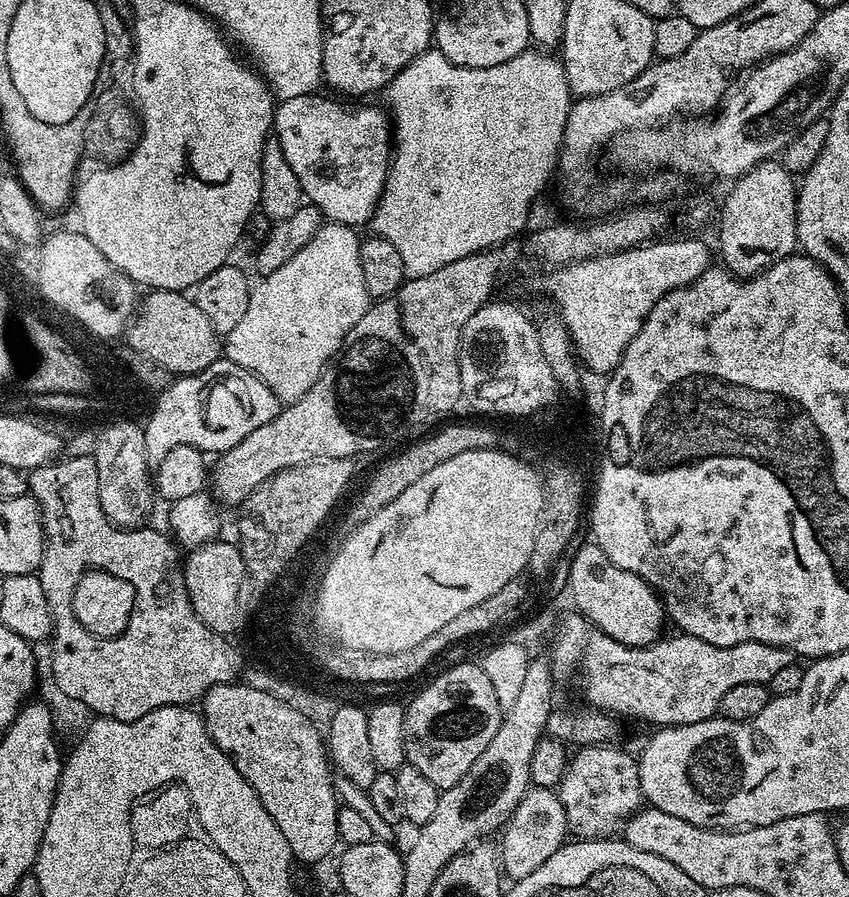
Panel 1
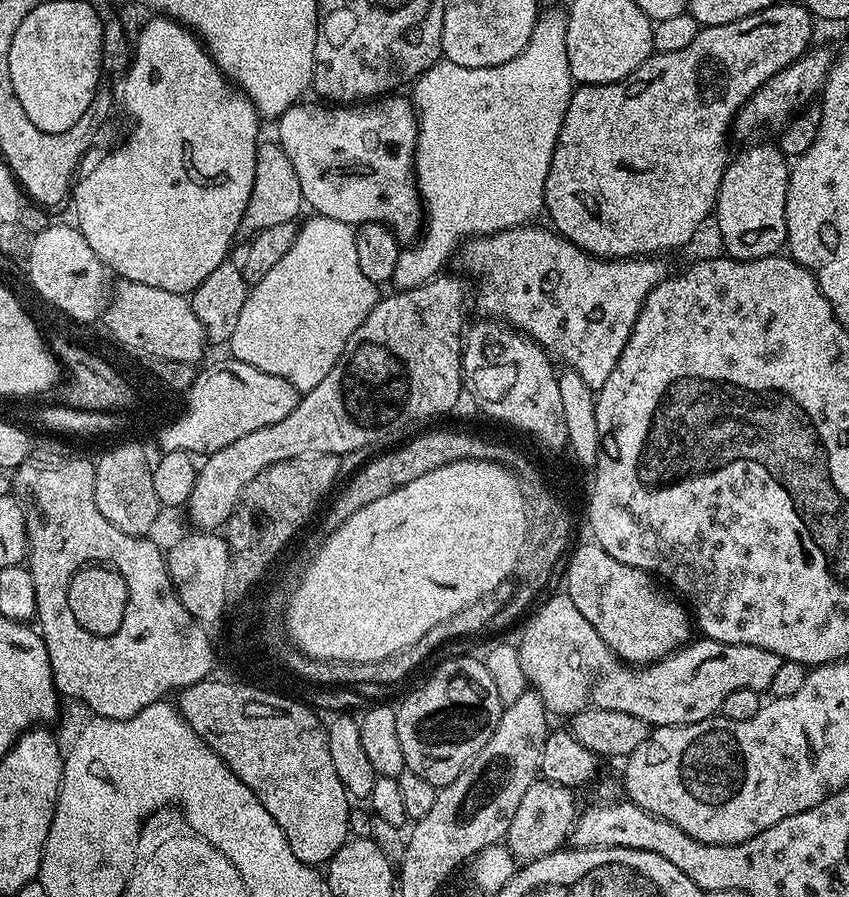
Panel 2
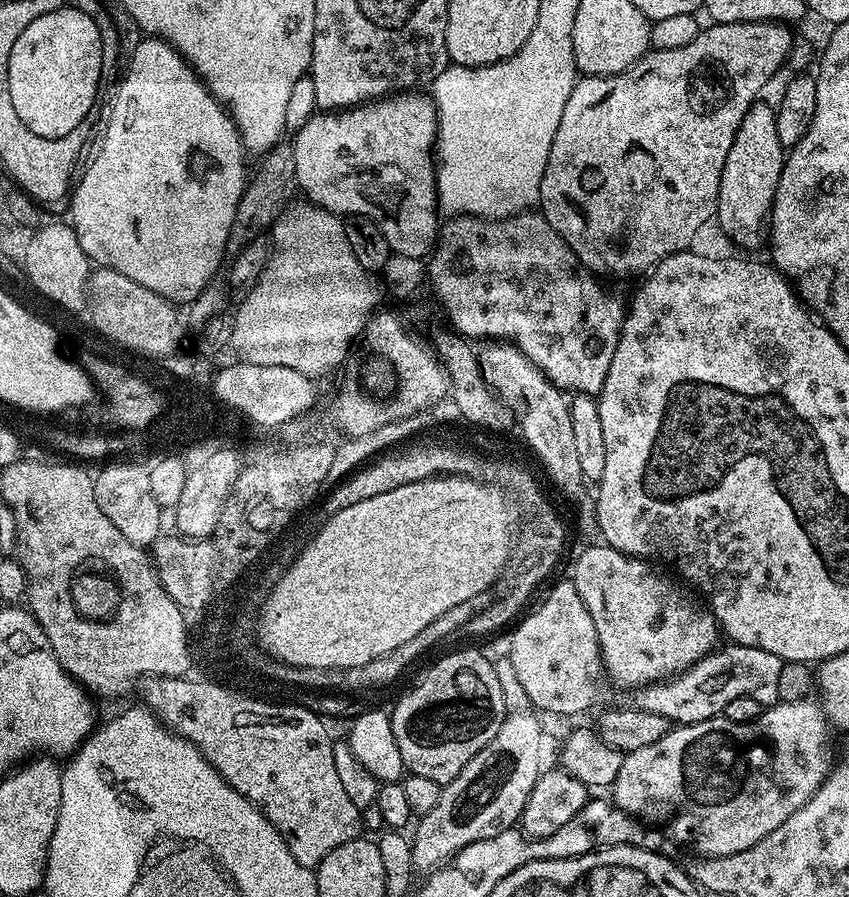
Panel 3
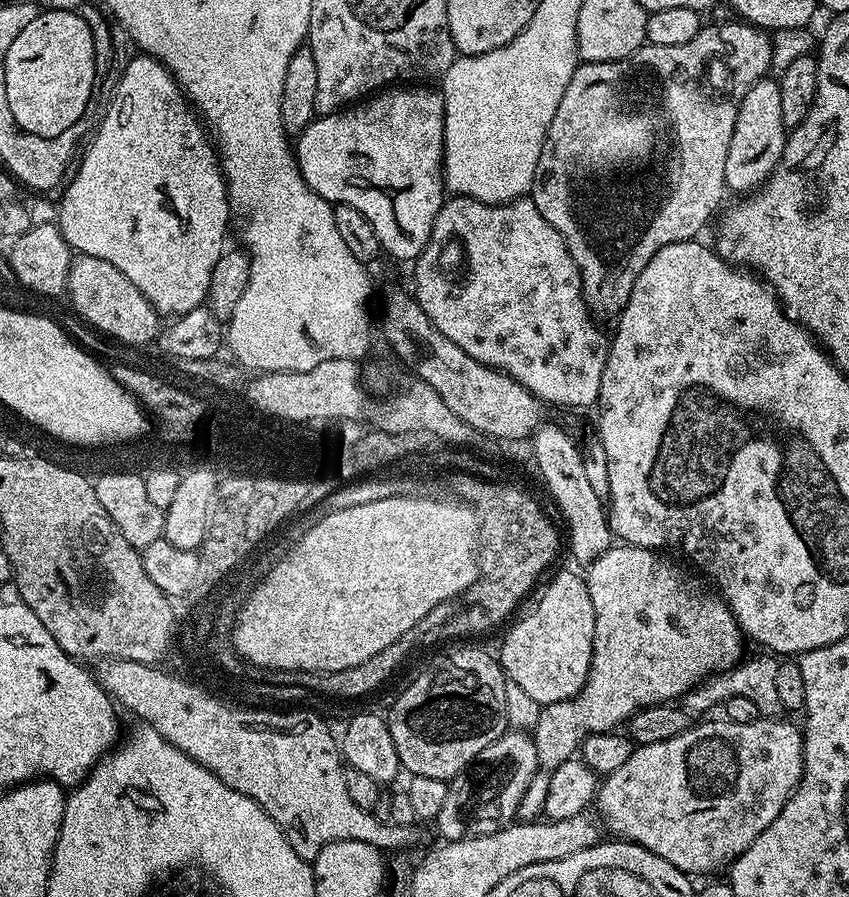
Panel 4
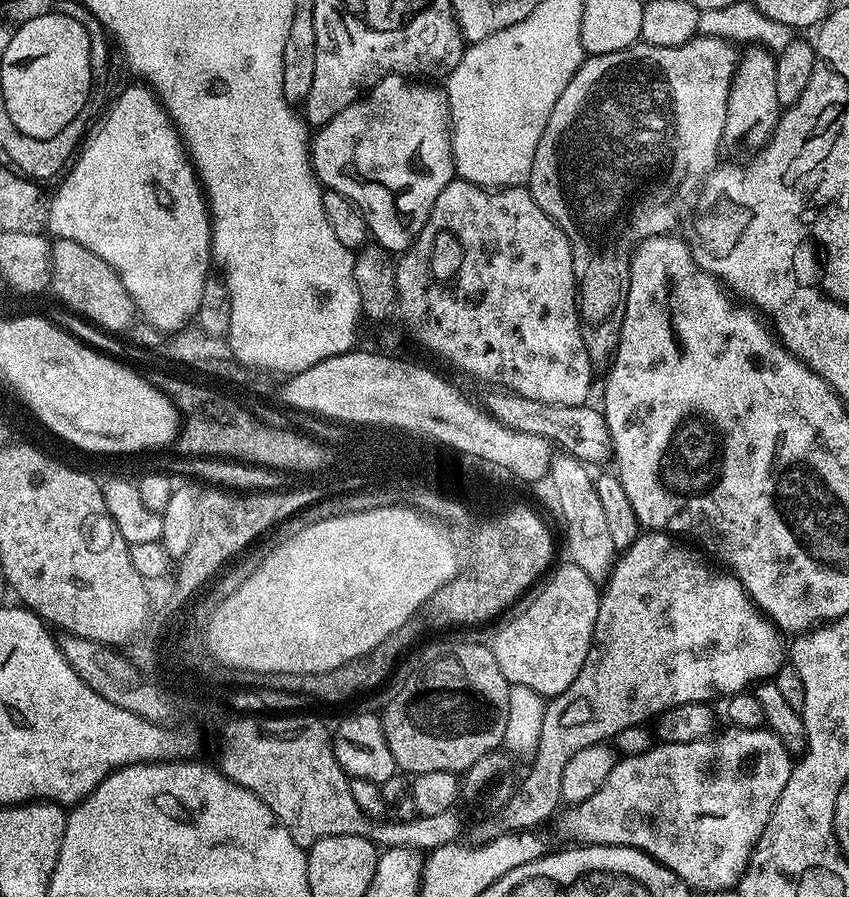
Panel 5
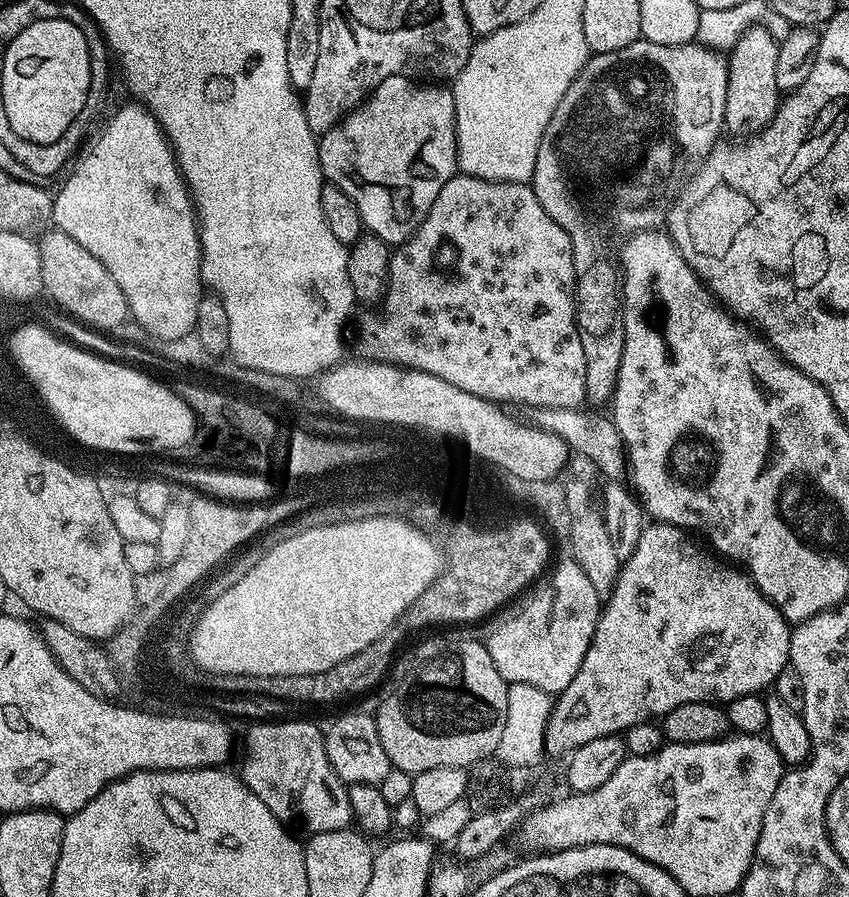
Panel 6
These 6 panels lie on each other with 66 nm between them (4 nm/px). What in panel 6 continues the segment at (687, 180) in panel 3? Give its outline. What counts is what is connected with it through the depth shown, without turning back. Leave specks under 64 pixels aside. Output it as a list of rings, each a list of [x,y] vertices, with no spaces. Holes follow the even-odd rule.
[[[646,39],[635,40],[630,46],[622,46],[622,50],[595,53],[584,68],[574,78],[570,90],[558,102],[558,110],[554,110],[554,118],[546,126],[546,134],[542,134],[542,142],[538,146],[538,158],[534,162],[534,174],[530,186],[542,202],[542,210],[566,230],[572,243],[572,257],[576,271],[576,329],[578,338],[582,338],[582,354],[586,354],[586,400],[590,405],[607,405],[612,399],[612,391],[618,378],[618,366],[622,362],[622,346],[626,342],[626,326],[624,325],[624,289],[622,287],[622,268],[618,263],[618,245],[634,232],[655,229],[663,225],[666,212],[660,209],[664,196],[656,189],[656,180],[648,173],[648,156],[652,160],[661,160],[660,168],[668,172],[672,168],[671,160],[676,156],[676,147],[684,148],[688,156],[702,158],[717,143],[719,132],[724,128],[724,111],[726,110],[726,82],[728,81],[728,61],[717,49],[708,48],[705,44],[693,42],[682,46],[658,46]]]

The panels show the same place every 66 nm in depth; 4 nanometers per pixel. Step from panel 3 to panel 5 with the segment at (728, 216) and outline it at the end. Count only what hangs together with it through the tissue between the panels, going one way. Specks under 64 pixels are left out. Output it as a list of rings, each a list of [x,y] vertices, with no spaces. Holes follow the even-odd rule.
[[[759,46],[749,47],[747,52],[732,80],[723,147],[756,154],[767,149],[768,141],[776,133],[782,109],[778,102],[778,82],[774,82],[777,57]]]

